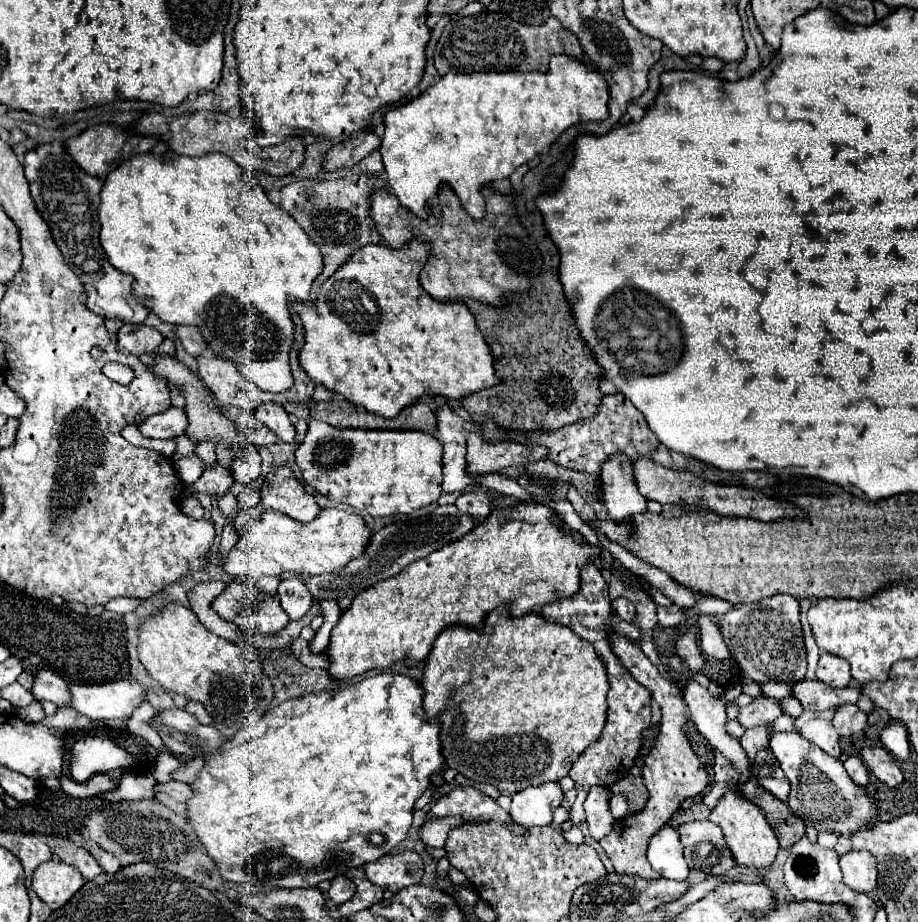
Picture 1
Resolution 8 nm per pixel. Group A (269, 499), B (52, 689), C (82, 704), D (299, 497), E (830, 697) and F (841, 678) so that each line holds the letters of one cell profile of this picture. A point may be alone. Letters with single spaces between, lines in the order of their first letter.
A D
B
C
E
F

